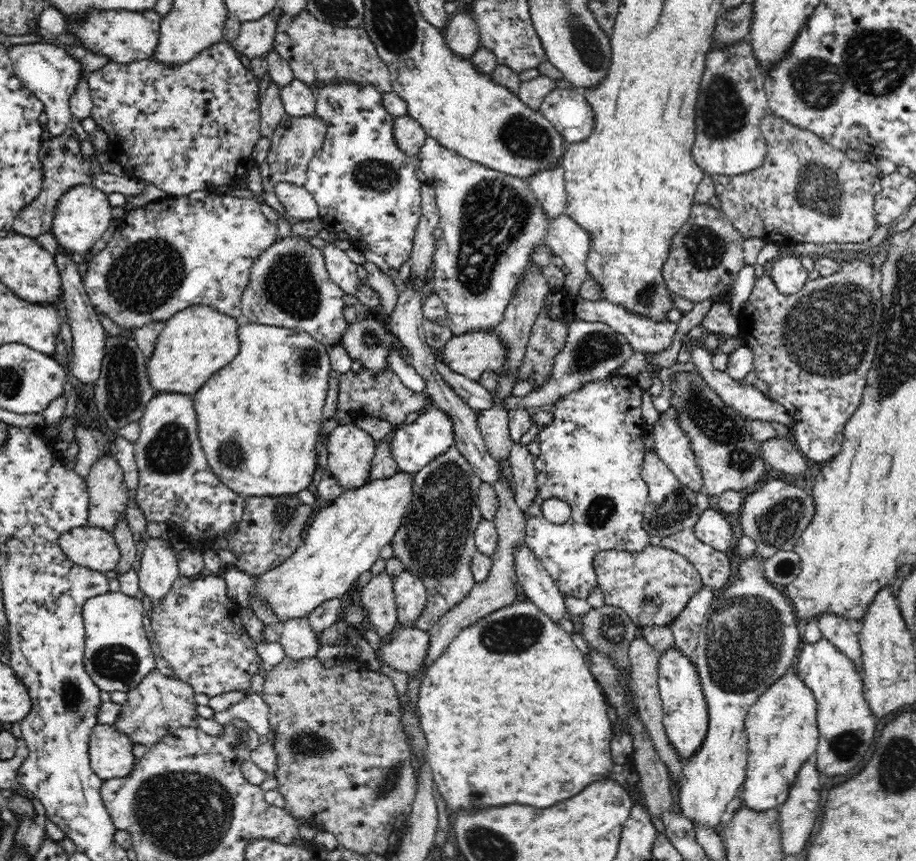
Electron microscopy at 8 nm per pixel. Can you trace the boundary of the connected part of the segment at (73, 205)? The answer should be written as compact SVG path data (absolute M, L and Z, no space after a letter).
M88 184L75 185L61 196L56 205L50 232L56 237L61 251L87 257L91 248L105 234L112 222L112 206L106 193Z

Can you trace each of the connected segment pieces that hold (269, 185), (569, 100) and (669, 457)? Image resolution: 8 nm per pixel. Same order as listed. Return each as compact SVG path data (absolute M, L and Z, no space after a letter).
M285 114L271 134L271 145L265 161L258 164L261 172L263 190L275 192L278 183L305 186L307 168L314 155L323 145L326 125L315 116L296 118Z
M556 88L556 90L552 90L550 94L545 96L544 102L540 104L539 111L560 133L566 146L586 140L591 135L595 125L592 107L576 89L566 90Z
M674 403L658 416L653 426L653 442L656 453L682 485L694 489L694 492L703 490L701 470L690 437L678 419L678 409Z

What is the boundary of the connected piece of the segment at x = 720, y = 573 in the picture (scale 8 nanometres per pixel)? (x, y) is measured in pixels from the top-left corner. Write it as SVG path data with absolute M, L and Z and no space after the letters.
M693 527L663 536L661 546L688 559L700 573L703 584L708 583L716 590L726 586L732 574L732 564L728 556L698 540Z

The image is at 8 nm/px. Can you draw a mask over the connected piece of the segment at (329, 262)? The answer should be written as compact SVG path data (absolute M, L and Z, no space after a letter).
M327 243L322 251L326 269L330 278L346 294L356 294L360 286L358 266L348 258L344 250Z

